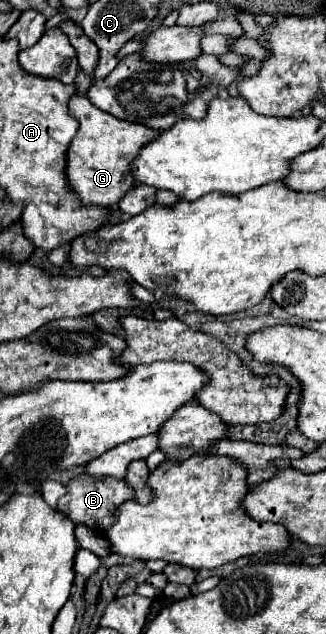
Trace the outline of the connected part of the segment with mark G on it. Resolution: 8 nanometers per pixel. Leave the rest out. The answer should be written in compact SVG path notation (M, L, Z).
M75 95L69 101L73 117L79 119L79 131L69 147L69 161L65 173L71 189L81 197L83 203L95 203L103 207L117 207L117 201L135 185L133 173L129 173L129 161L137 157L141 145L147 145L159 131L149 129L141 123L117 119L97 109L87 97Z

